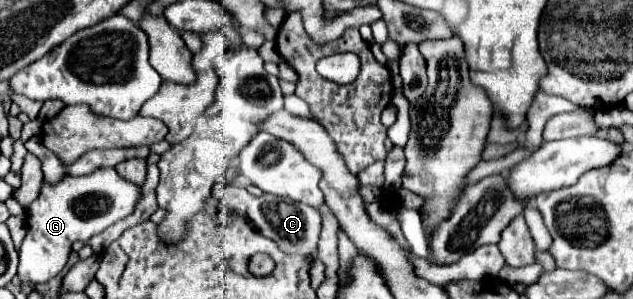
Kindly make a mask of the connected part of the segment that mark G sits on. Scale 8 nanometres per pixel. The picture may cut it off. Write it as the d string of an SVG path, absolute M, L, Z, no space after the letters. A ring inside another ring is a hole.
M98 168L86 176L64 176L58 184L44 184L40 196L28 208L28 232L18 248L20 282L48 282L60 274L64 258L76 240L86 242L114 222L134 212L140 186L124 180L114 168ZM58 268L58 270L48 270Z

